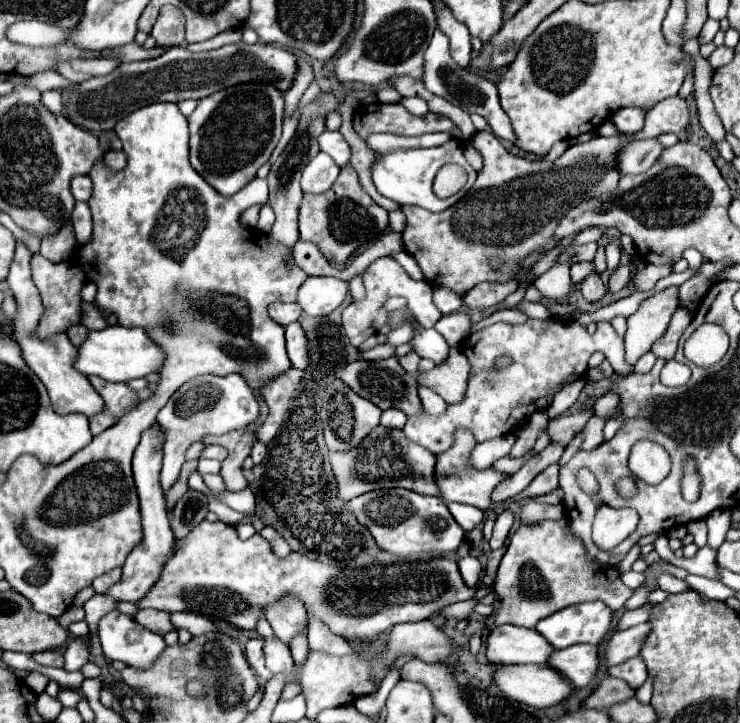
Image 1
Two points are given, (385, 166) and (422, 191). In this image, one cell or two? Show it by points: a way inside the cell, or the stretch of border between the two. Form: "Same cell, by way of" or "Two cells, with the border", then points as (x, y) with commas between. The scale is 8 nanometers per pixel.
Same cell, by way of (407, 175)

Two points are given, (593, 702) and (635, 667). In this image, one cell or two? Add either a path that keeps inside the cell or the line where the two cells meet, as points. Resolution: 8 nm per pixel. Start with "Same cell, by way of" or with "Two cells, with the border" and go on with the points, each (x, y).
Two cells, with the border (609, 674), (612, 677), (623, 679), (624, 681), (626, 681), (628, 685), (631, 685), (635, 690), (637, 690)

